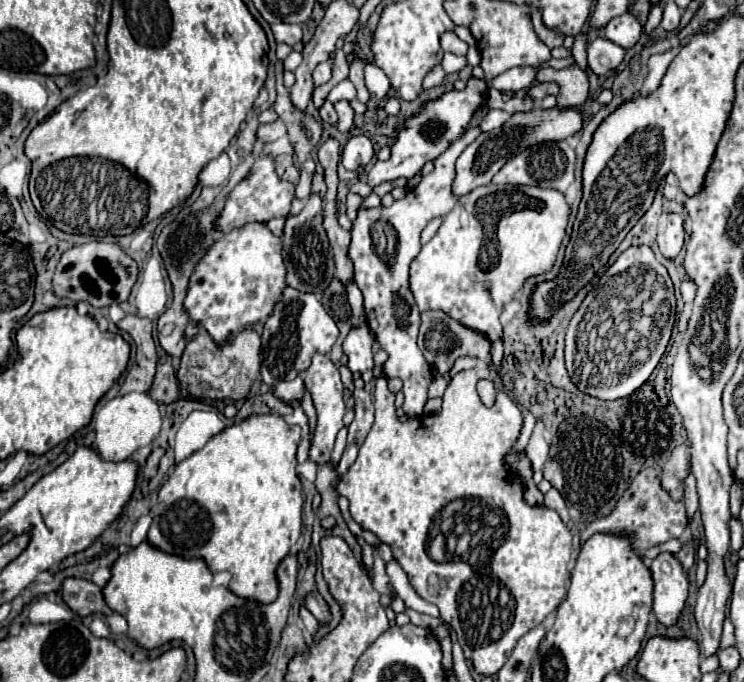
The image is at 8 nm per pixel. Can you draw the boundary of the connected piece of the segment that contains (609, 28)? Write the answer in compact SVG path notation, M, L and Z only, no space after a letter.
M625 12L623 16L613 18L605 26L605 38L619 44L625 50L633 48L639 42L641 32L643 32L643 26L641 26L641 22L637 20L637 16L633 12Z

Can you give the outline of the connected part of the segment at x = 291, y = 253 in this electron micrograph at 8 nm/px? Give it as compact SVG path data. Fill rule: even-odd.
M311 194L305 208L297 216L287 216L285 228L283 228L283 262L287 264L287 284L291 288L297 288L299 292L323 292L329 282L333 280L333 256L329 250L327 234L321 226L323 222L323 198L317 194Z

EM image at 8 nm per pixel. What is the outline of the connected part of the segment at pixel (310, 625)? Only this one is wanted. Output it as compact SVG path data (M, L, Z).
M305 605L301 606L299 610L299 615L303 620L303 623L306 629L314 635L317 630L319 629L319 622L318 620L309 612Z

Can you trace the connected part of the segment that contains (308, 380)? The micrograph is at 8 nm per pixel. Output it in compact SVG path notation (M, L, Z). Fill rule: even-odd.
M315 354L311 366L307 368L304 378L305 386L308 388L311 396L313 396L313 404L317 410L317 432L313 436L313 444L311 444L311 460L315 464L323 464L331 458L333 452L333 444L335 444L335 436L343 426L343 414L345 414L345 402L343 402L343 382L339 378L339 370L337 366L331 362L331 358L327 354Z

